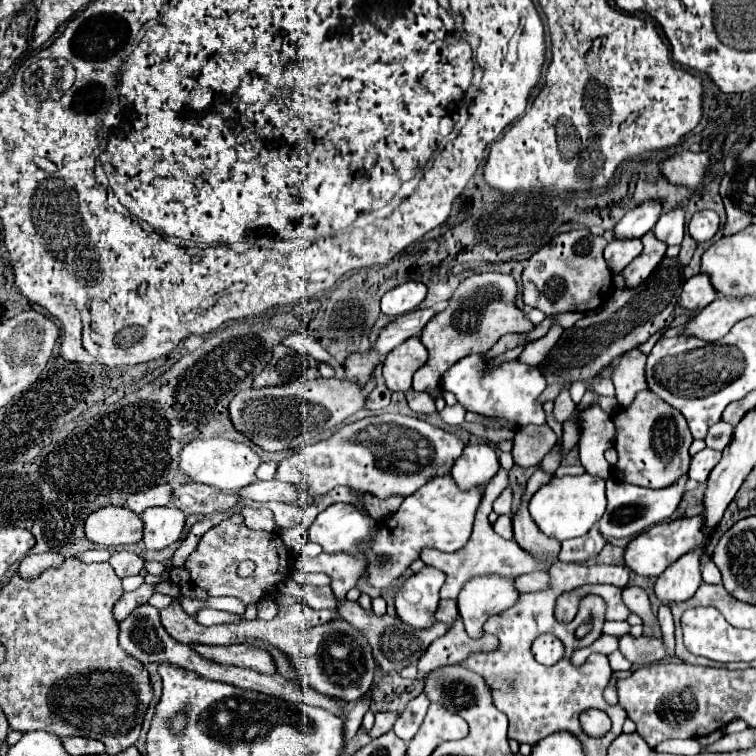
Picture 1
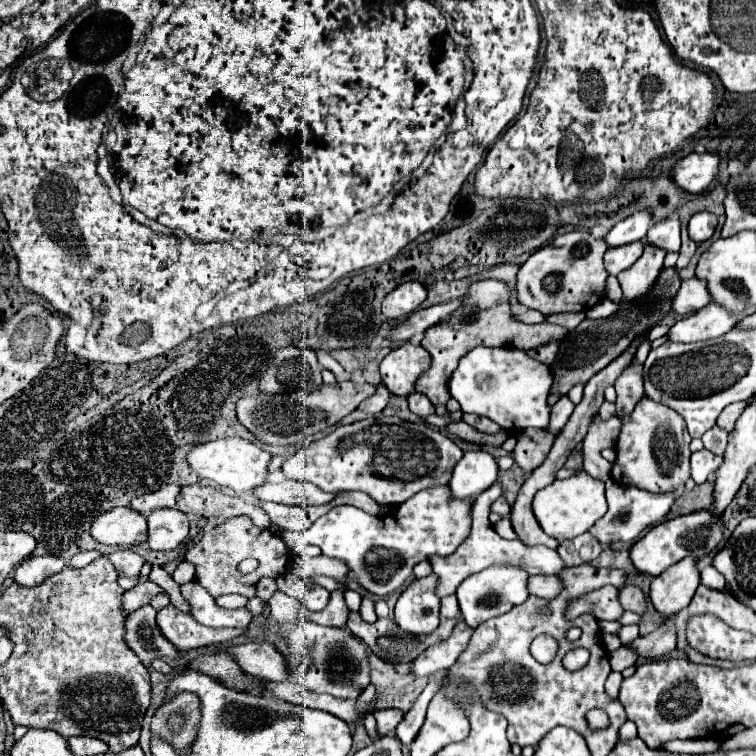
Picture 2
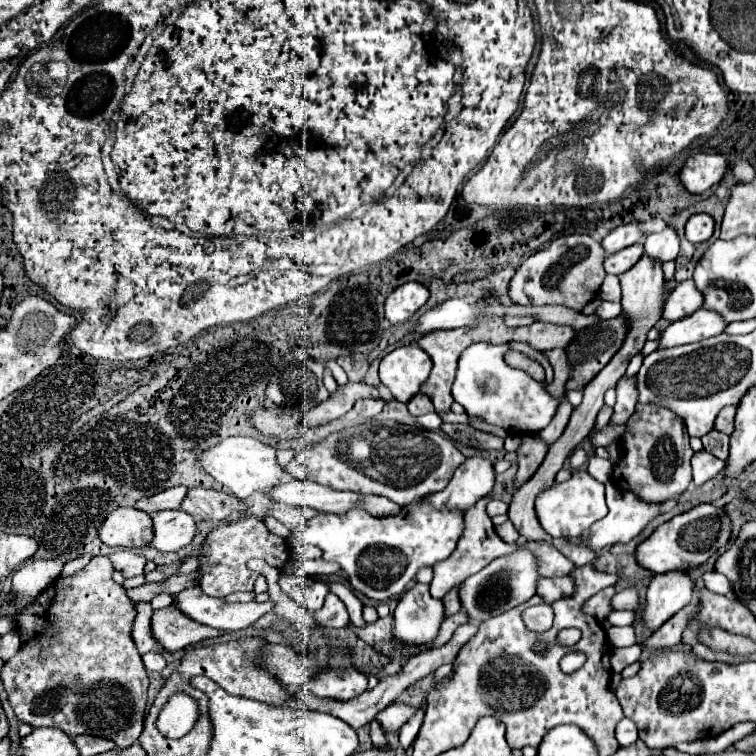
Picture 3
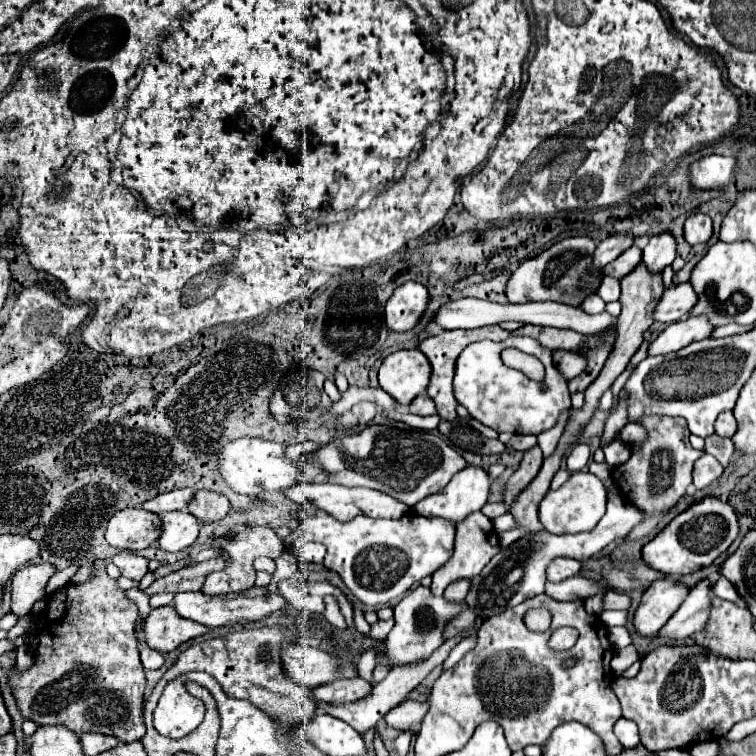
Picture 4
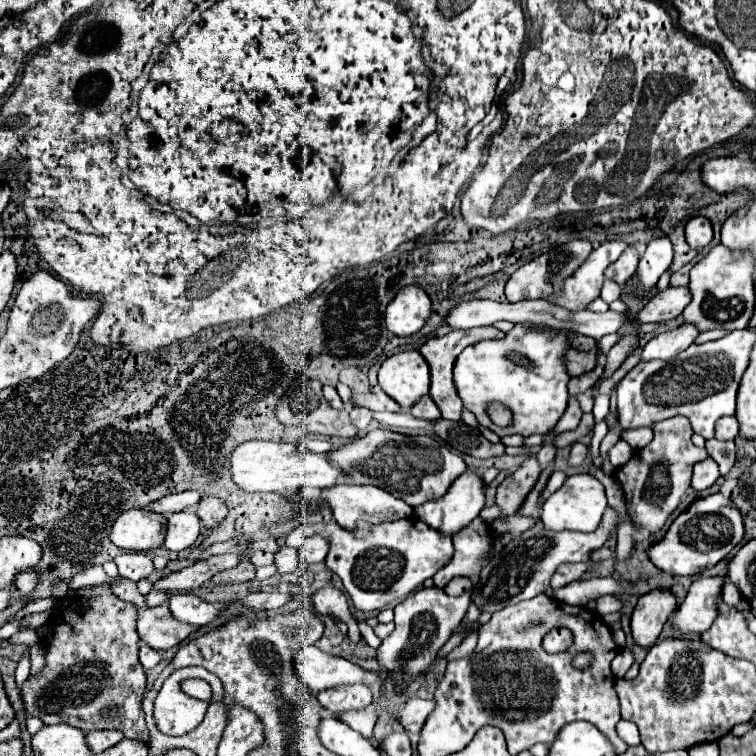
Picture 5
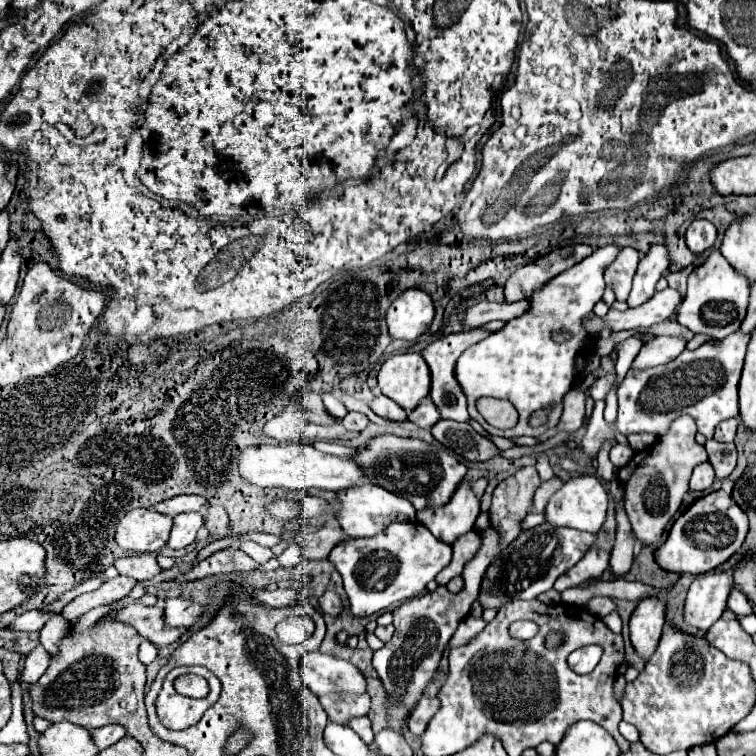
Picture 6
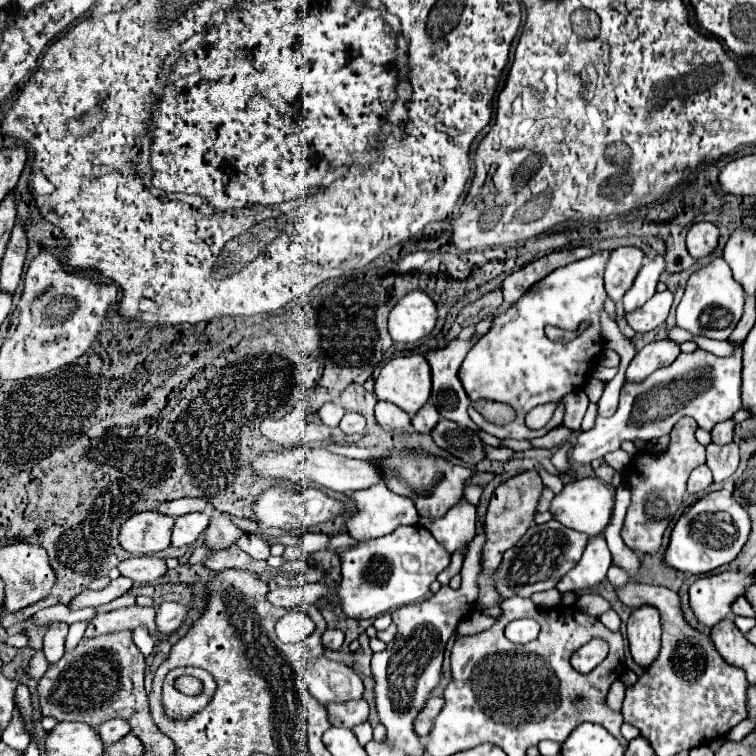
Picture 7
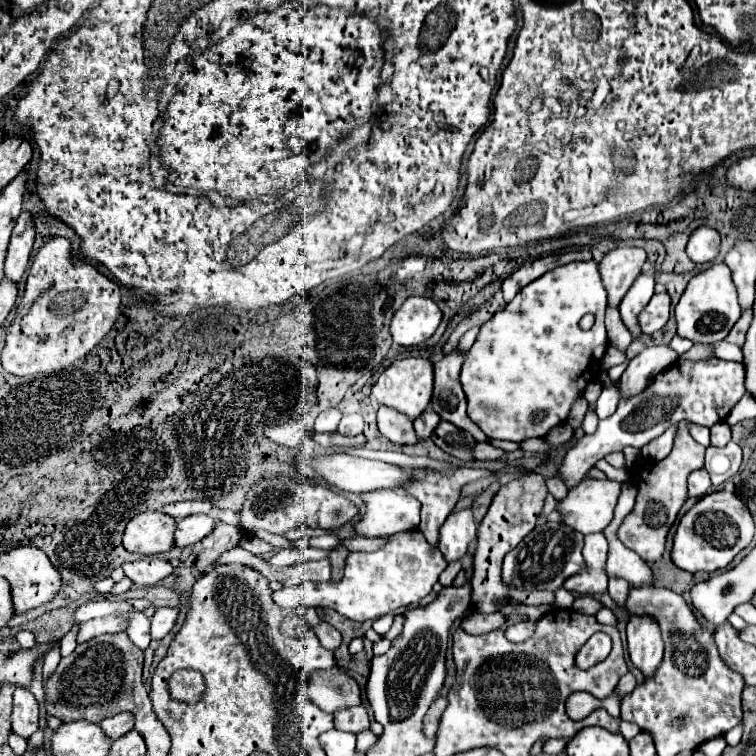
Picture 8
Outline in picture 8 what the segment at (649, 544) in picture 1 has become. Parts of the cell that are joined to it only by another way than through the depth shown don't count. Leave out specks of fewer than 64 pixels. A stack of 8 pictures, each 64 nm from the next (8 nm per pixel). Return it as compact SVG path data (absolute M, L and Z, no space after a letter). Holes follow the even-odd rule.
M712 492L702 496L678 522L672 546L672 562L686 572L714 572L726 568L754 536L754 522L740 498L730 492Z

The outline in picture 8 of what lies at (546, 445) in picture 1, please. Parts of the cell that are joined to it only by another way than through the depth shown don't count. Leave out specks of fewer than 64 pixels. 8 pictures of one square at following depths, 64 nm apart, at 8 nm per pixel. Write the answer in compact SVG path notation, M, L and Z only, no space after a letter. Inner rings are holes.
M524 472L520 478L510 480L506 486L500 486L500 490L496 492L478 528L478 546L474 554L474 574L472 574L472 608L476 612L496 612L498 608L506 606L512 598L520 600L522 604L532 604L532 606L538 606L538 604L552 606L554 604L554 592L548 592L548 590L520 592L520 590L512 590L504 586L500 580L500 568L502 568L502 560L506 552L516 548L518 542L528 532L532 532L542 512L546 494L548 494L548 488L544 484L544 476L538 472Z

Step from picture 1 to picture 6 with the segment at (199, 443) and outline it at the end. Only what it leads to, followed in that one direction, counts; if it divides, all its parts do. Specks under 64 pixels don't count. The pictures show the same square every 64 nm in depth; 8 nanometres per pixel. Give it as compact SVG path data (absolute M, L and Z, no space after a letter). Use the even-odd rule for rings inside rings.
M308 444L248 446L238 454L236 464L238 464L240 476L248 484L254 484L260 488L282 488L282 490L294 490L294 492L308 492L312 488L318 488L318 490L338 492L340 488L350 488L362 482L362 472L360 468L356 468L356 464L352 464L352 460L318 452Z

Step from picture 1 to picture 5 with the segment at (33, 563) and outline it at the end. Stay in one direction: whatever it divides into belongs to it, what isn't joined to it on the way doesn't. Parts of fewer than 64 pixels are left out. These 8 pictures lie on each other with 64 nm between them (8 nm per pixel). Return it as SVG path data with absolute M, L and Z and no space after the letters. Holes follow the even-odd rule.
M30 570L30 572L22 572L20 576L16 576L14 586L20 590L22 598L26 600L26 596L32 594L32 590L38 586L38 582L40 582L40 574L34 572L34 570Z

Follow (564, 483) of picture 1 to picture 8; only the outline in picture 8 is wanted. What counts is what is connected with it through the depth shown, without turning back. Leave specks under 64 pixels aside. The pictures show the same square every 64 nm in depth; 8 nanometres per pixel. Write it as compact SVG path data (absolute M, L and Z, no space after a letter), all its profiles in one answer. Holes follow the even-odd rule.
M584 478L576 488L570 488L562 500L558 500L556 510L566 526L582 534L594 534L610 524L618 496L618 482Z

